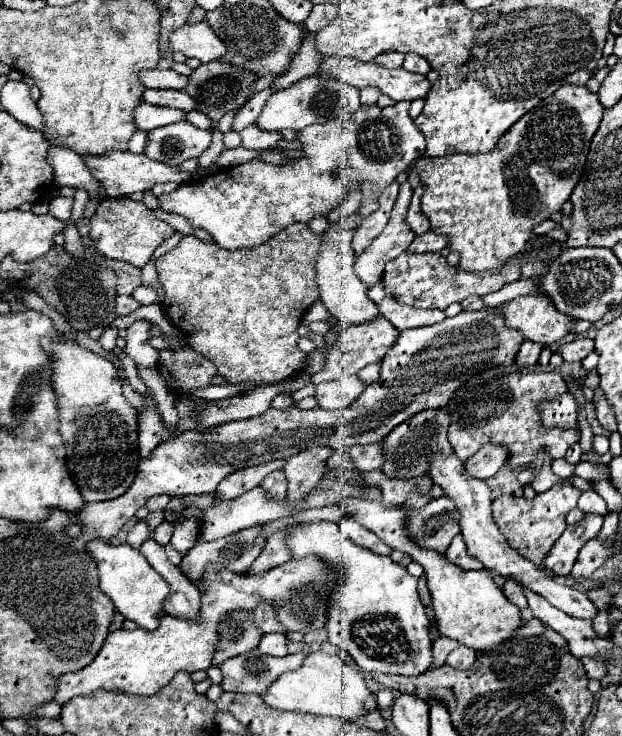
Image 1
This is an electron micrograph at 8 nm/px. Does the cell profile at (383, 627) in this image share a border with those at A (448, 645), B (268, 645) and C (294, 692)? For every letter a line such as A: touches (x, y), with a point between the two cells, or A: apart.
A: touches (432, 653)
B: apart
C: touches (359, 668)

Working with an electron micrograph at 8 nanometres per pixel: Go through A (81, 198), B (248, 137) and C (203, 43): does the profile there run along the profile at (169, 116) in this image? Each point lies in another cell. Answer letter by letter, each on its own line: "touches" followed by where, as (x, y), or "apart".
A: apart
B: apart
C: apart

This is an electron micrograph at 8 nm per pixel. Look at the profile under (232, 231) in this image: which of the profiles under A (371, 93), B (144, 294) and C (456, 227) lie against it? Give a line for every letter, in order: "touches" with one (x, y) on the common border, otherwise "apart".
A: touches (368, 104)
B: apart
C: touches (415, 160)

